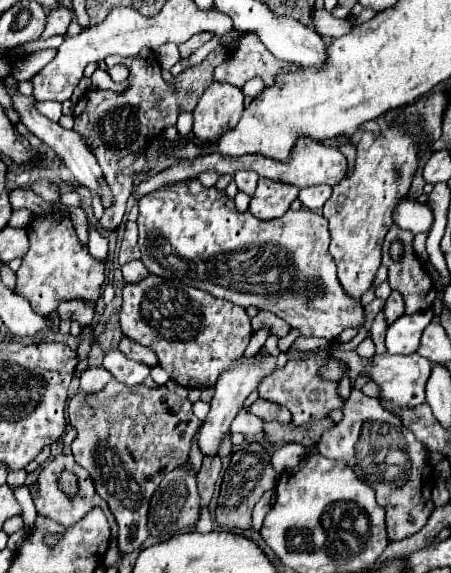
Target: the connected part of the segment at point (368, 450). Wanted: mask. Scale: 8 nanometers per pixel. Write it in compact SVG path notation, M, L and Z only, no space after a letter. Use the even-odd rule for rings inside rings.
M334 351L333 356L343 360L349 367L350 395L343 409L343 419L329 431L323 433L319 441L319 453L329 459L343 459L357 477L371 485L377 493L377 503L387 511L387 537L389 541L399 541L417 533L433 511L431 501L431 473L425 459L427 449L413 437L413 433L387 411L379 399L365 397L353 386L363 368L370 364L372 358L361 358L355 351ZM429 491L429 497L425 497Z

